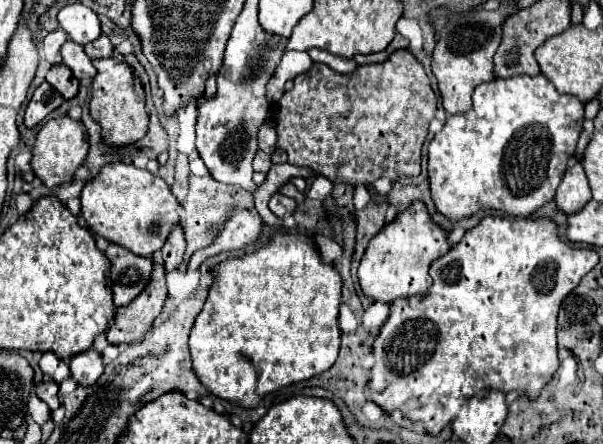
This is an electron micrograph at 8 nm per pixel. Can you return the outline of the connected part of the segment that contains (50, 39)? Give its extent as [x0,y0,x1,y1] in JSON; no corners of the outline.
[43,28,67,64]

